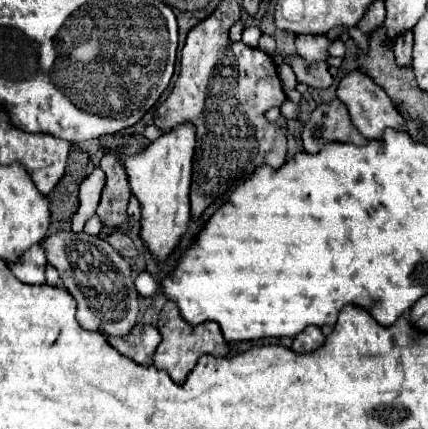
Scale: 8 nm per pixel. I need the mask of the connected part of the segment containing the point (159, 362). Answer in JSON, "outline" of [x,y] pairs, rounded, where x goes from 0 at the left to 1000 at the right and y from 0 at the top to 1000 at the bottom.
{"outline":[[[390,704],[371,732],[371,751],[367,751],[367,765],[376,774],[376,802],[367,807],[362,816],[362,834],[357,834],[357,848],[367,858],[386,858],[395,867],[395,876],[404,881],[404,890],[414,895],[428,895],[437,872],[456,858],[465,830],[474,825],[493,825],[493,830],[530,830],[535,821],[535,802],[526,797],[521,779],[516,779],[516,765],[502,755],[502,751],[479,751],[479,755],[465,755],[465,760],[446,760],[437,755],[423,732],[418,732],[418,718],[414,709],[404,704]]]}

